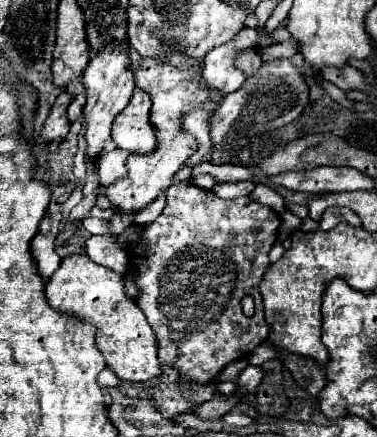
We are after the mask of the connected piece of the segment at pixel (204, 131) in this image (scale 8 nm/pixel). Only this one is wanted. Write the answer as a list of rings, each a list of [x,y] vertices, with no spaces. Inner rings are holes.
[[[194,109],[190,113],[186,113],[186,117],[182,117],[182,131],[184,133],[190,133],[196,141],[198,141],[198,149],[196,153],[192,153],[186,163],[200,163],[206,159],[206,155],[210,155],[210,147],[212,147],[212,141],[210,141],[210,125],[208,125],[208,113],[206,109]]]

